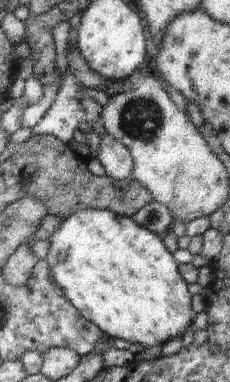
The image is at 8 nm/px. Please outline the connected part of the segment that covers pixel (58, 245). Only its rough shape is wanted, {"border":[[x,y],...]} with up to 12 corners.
{"border":[[67,217],[45,262],[111,340],[162,346],[196,312],[131,217]]}

